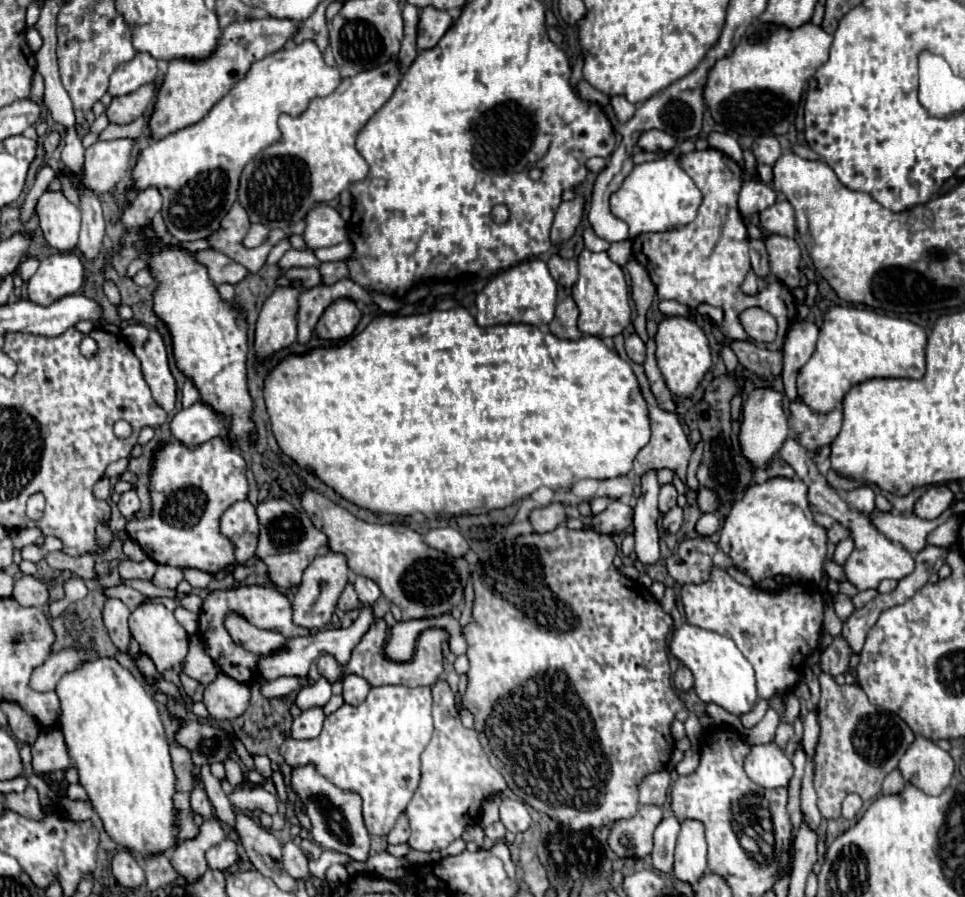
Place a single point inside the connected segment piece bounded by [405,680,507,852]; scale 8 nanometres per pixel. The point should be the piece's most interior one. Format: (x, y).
(456, 776)

